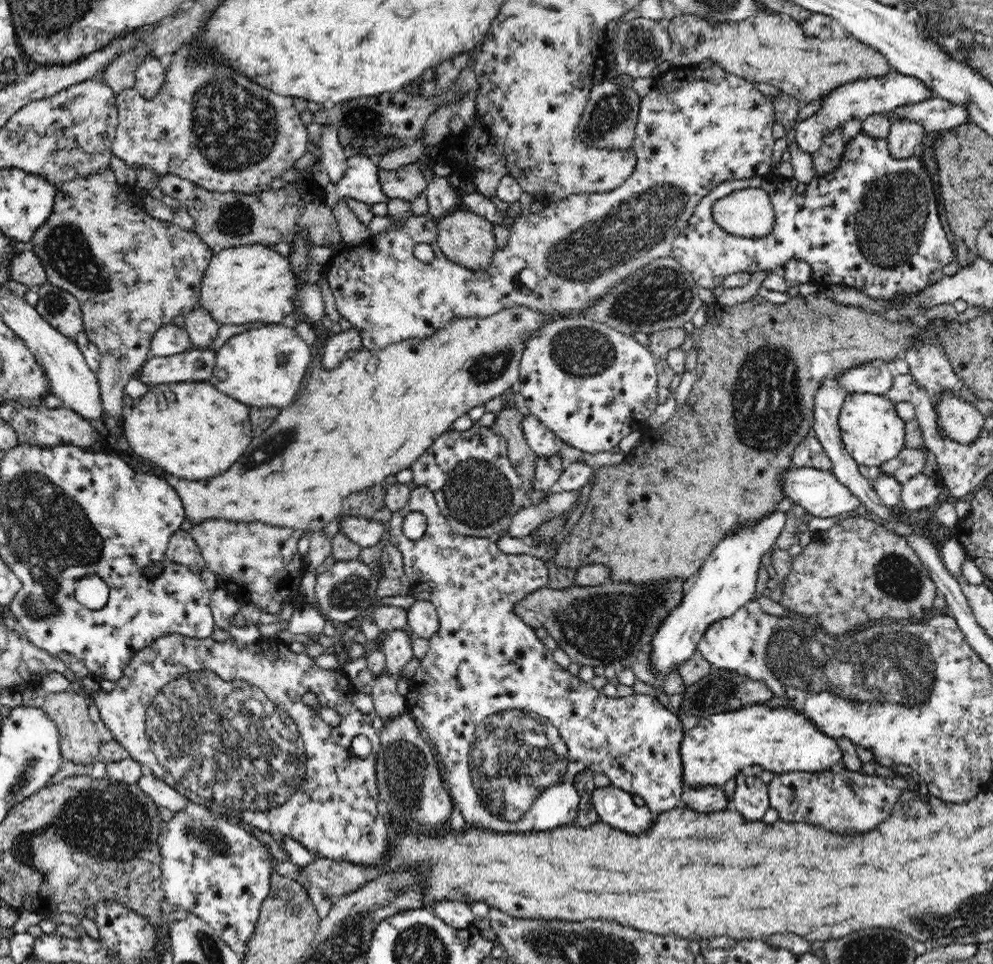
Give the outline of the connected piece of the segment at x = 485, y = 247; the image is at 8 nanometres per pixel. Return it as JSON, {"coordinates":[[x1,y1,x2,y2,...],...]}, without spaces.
{"coordinates":[[454,211,438,221,438,245,445,256,468,271,486,271,493,262,497,250,495,227,486,218,472,212]]}

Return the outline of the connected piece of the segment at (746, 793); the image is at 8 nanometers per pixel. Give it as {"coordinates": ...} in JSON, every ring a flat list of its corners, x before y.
{"coordinates":[[748,770,740,771,735,776,735,793,731,808,737,811,749,822,762,820,765,812,770,808,767,785,760,777]]}

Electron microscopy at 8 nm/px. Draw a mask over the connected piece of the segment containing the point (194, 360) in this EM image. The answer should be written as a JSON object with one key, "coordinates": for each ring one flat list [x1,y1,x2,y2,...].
{"coordinates":[[192,348,166,358,150,356,139,371,135,372,133,380,138,380,149,388,173,382,211,381,215,377,214,363,213,350]]}

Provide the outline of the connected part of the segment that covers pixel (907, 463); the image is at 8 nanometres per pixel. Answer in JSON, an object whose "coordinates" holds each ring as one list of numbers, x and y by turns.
{"coordinates":[[926,447,920,450,903,448,894,458,876,468,876,476,890,476,902,485,922,472,926,451]]}

